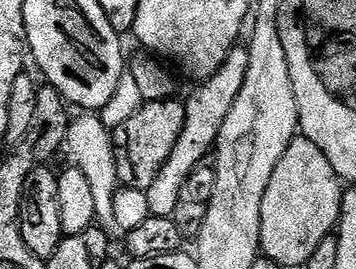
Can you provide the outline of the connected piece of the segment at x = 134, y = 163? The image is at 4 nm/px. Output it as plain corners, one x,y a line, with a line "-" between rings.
179,99
148,101
137,115
121,123
121,127
113,131
120,186
141,190
153,187
153,179
157,179
161,167
165,167
173,143
177,143
177,135
181,135
181,127
185,127
185,104

